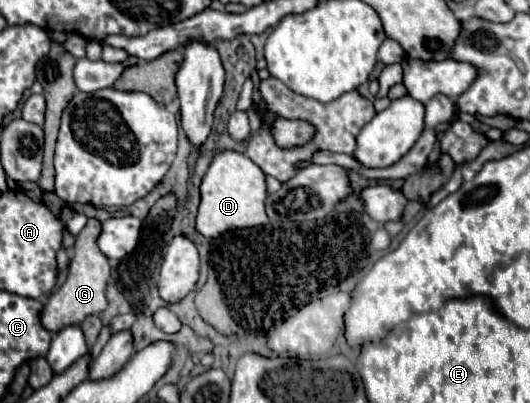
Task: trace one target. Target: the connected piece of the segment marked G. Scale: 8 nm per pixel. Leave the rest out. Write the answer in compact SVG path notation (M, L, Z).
M89 219L87 225L83 227L83 231L75 237L75 253L69 263L67 279L57 291L53 291L49 295L49 299L41 311L41 325L51 333L57 333L59 329L63 329L67 325L77 325L85 317L97 315L107 307L105 287L109 281L109 261L107 261L107 257L103 257L103 253L99 253L99 247L95 245L95 241L99 237L99 229L101 229L101 223L97 219Z

